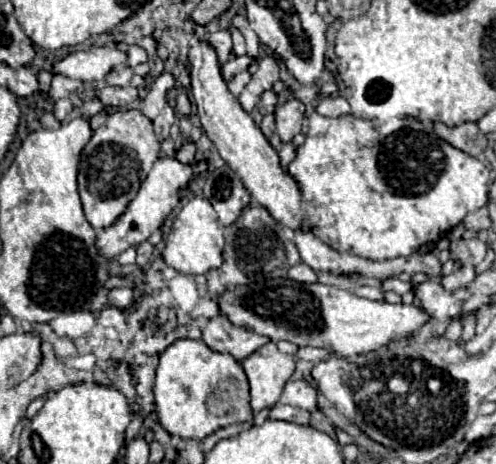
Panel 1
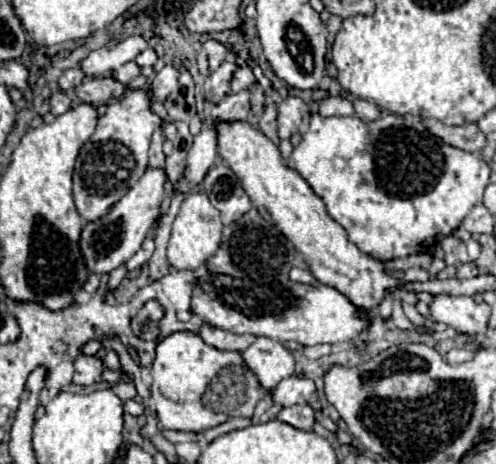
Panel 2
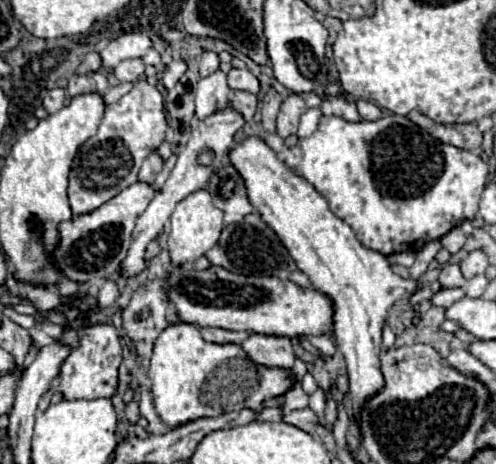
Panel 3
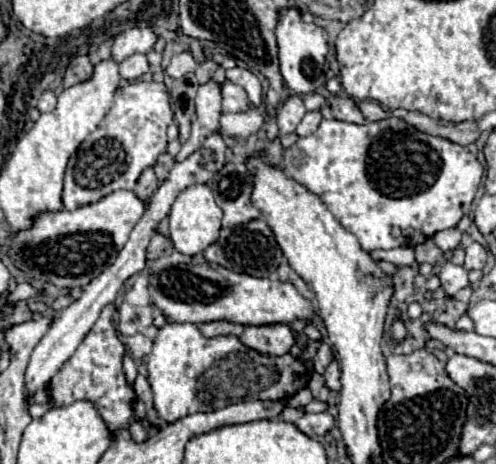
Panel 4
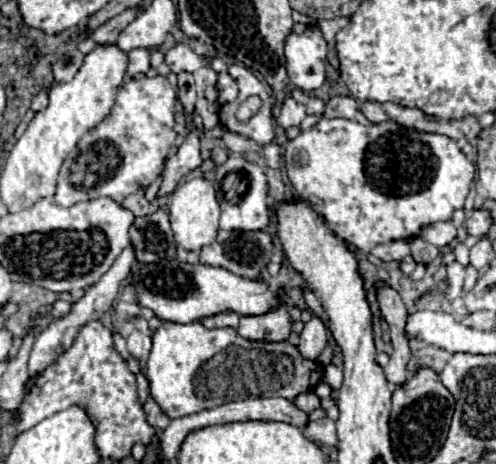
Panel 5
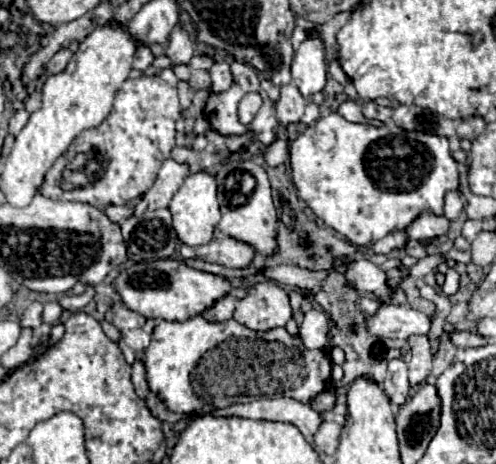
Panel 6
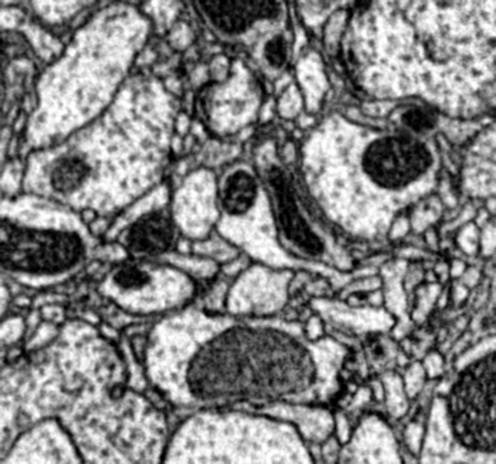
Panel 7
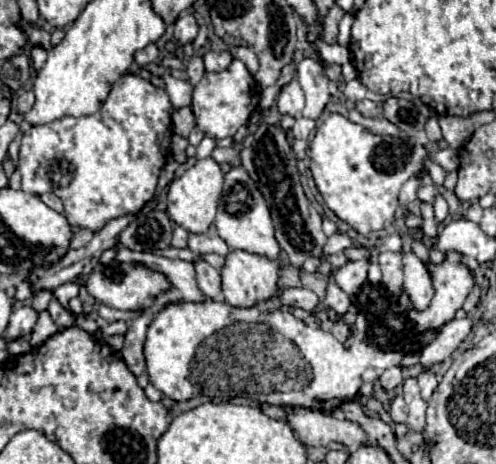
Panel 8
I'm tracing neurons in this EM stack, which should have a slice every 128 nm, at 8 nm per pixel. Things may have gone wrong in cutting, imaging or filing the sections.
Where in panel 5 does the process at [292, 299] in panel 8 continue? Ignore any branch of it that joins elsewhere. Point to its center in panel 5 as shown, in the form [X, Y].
[436, 329]

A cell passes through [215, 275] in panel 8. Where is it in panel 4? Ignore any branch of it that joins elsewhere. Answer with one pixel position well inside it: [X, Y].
[217, 329]

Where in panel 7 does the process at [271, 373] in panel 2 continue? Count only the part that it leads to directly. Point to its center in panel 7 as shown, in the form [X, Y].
[259, 292]

